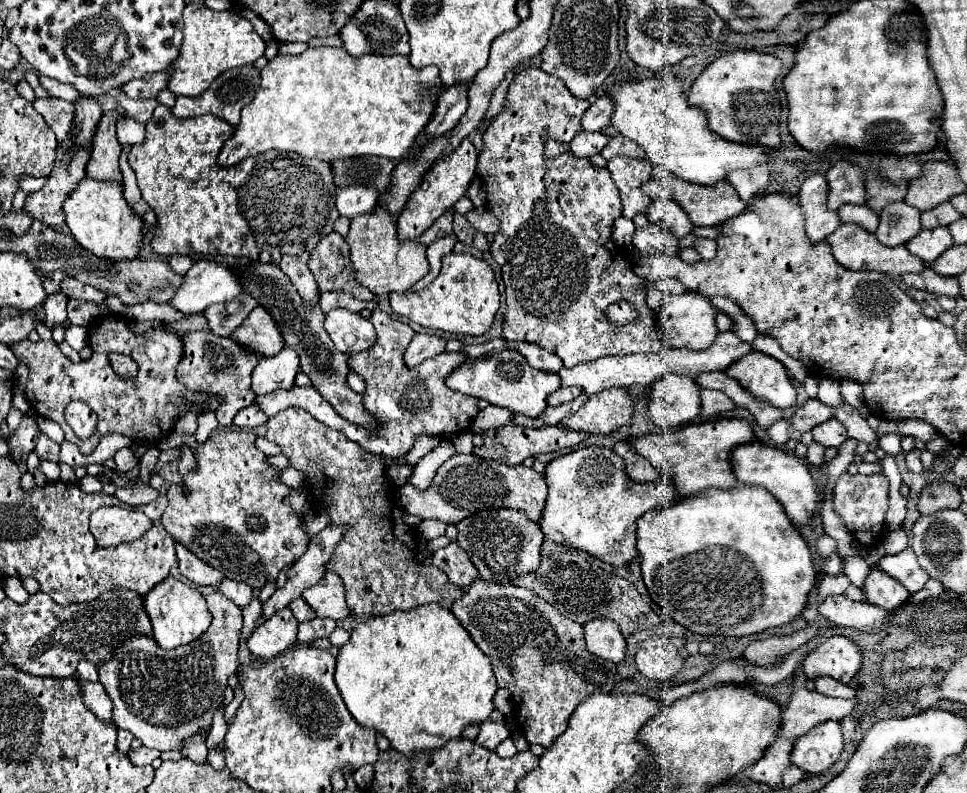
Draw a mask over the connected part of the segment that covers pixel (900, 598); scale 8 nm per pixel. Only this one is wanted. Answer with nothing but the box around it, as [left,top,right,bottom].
[863,569,909,611]

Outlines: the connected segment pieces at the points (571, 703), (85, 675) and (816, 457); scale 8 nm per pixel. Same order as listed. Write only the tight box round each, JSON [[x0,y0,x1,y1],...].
[[451,579,617,747],[77,663,99,683],[807,441,825,467]]

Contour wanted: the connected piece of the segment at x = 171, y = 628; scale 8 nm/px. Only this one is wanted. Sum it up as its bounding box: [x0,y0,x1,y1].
[145,577,211,651]

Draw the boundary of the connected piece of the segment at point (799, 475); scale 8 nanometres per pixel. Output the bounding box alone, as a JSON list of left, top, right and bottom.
[731,441,817,525]

